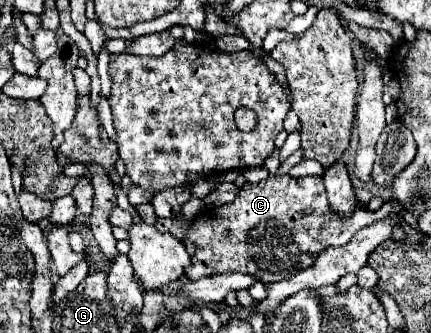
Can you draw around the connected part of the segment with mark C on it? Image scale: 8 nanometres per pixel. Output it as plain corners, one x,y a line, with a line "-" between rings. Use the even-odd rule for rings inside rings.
270,175
260,183
246,183
232,203
222,207
206,207
188,227
188,237
196,245
196,255
186,267
186,275
196,281
202,277
222,275
228,271
256,275
262,283
276,279
290,279
296,271
304,271
324,247
338,247
348,243
362,227
386,217
396,203
384,203
382,209
370,213
356,207
350,217
340,217
332,211
322,177
292,177

